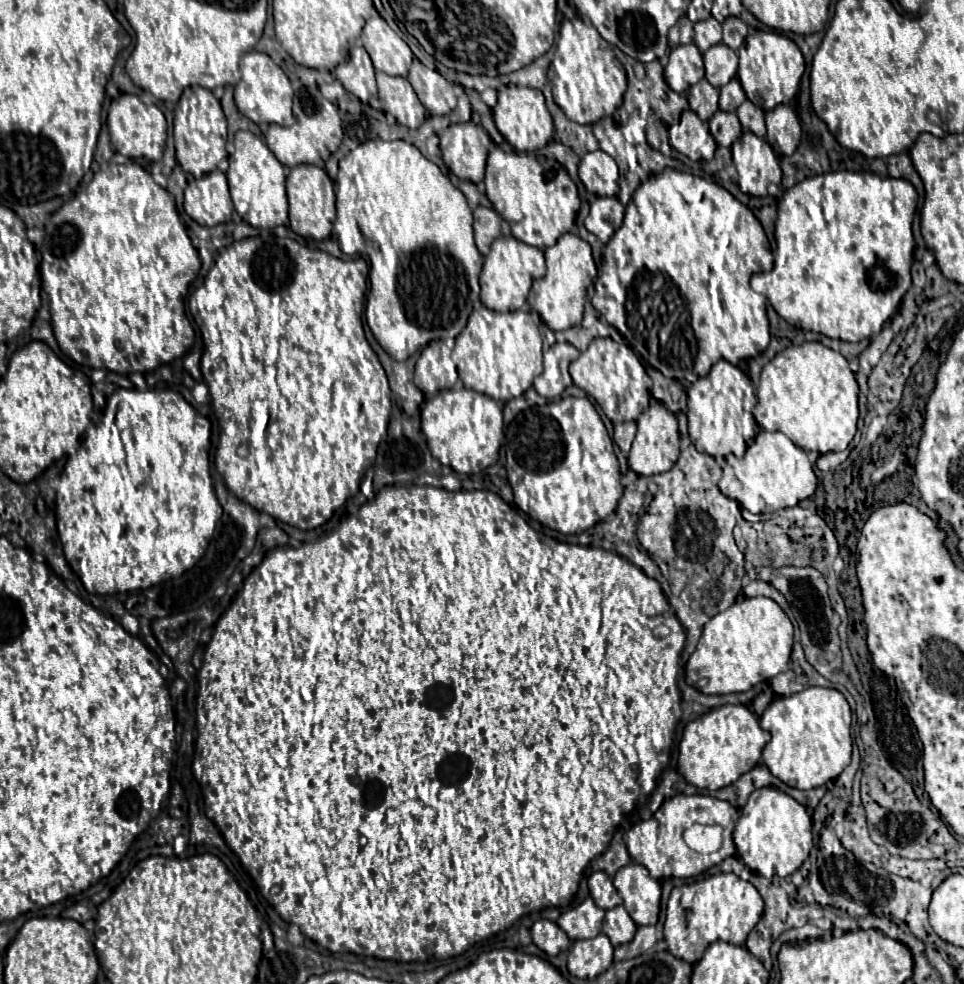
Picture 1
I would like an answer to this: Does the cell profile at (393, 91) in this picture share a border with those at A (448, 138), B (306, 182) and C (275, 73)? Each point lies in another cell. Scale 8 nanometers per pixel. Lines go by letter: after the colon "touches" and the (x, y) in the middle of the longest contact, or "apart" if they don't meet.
A: apart
B: apart
C: apart

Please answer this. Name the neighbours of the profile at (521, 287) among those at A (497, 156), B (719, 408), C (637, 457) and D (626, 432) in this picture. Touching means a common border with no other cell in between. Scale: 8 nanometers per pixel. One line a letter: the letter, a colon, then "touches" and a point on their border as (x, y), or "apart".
A: touches (527, 243)
B: apart
C: apart
D: apart

